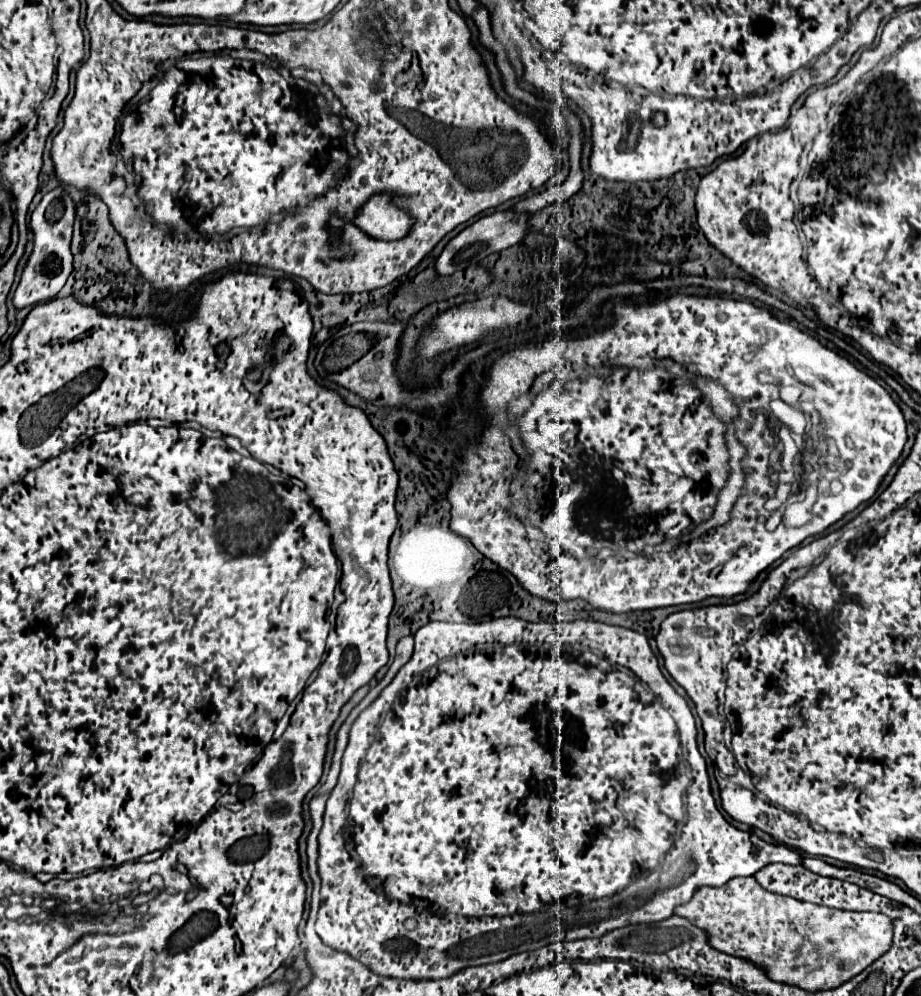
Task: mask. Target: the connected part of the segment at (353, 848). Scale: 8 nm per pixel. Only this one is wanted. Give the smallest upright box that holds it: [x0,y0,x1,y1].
[315,616,803,980]

